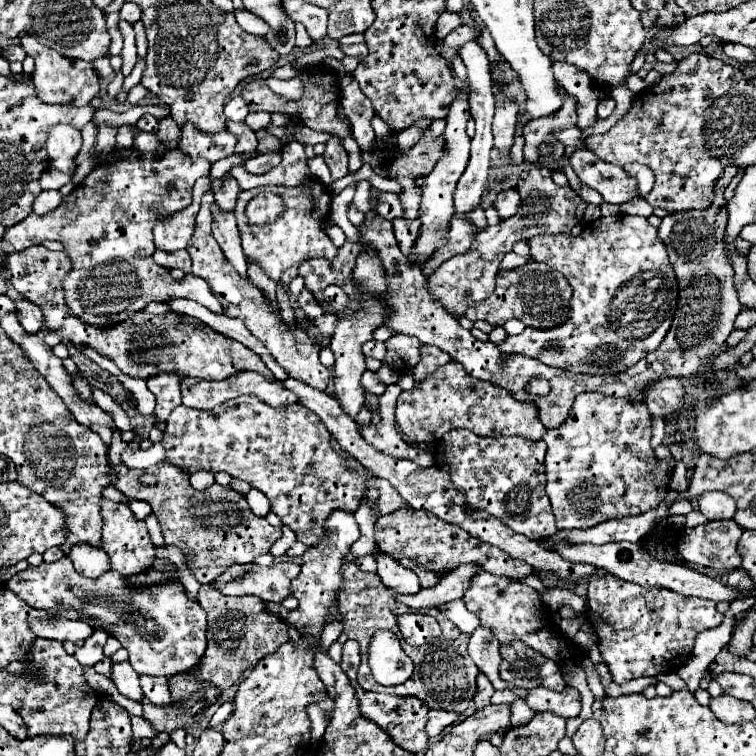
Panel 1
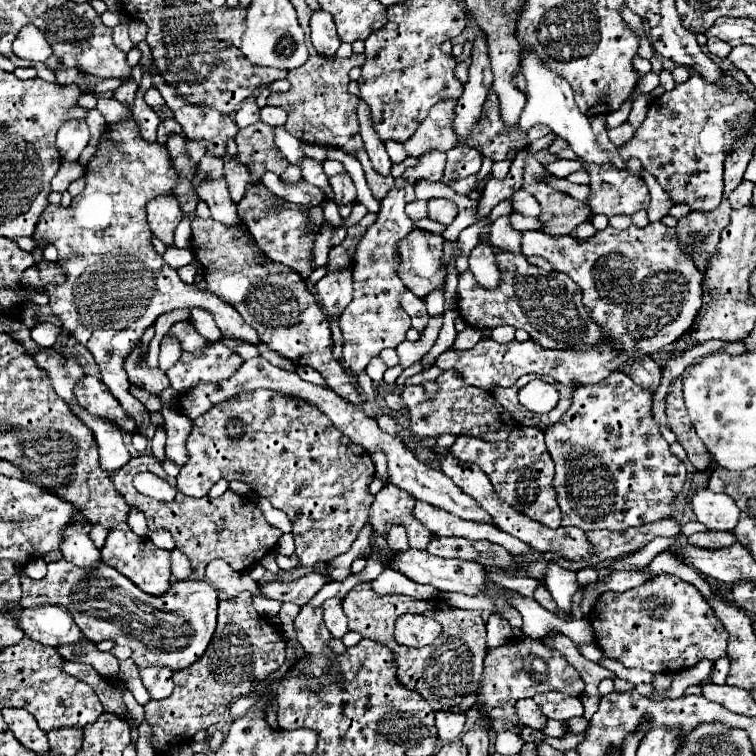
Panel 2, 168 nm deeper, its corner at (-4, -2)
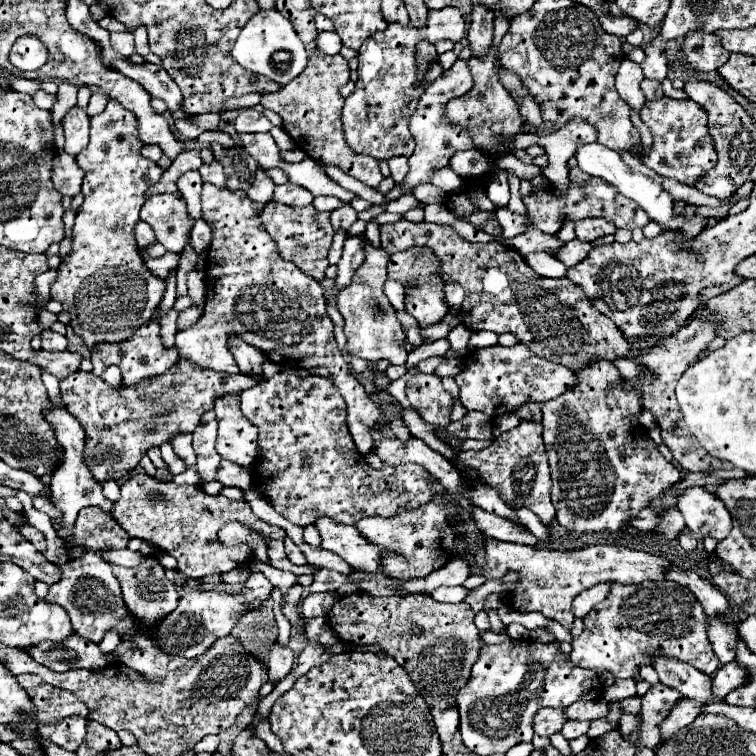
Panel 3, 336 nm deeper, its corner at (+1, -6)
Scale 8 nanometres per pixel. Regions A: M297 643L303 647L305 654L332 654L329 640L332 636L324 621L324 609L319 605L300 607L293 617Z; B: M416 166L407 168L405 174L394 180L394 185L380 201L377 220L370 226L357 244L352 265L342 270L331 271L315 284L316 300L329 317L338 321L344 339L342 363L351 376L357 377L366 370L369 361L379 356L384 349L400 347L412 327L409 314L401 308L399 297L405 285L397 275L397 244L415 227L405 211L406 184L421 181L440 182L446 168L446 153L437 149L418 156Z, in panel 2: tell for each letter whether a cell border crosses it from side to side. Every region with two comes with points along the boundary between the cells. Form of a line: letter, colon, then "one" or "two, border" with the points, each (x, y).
A: one
B: two, border (351, 266), (351, 299), (336, 318)

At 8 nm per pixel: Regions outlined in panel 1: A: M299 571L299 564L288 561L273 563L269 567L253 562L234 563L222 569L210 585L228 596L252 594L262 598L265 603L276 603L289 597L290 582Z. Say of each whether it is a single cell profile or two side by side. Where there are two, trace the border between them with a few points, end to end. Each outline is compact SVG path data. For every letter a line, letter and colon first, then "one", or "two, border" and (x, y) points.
A: one

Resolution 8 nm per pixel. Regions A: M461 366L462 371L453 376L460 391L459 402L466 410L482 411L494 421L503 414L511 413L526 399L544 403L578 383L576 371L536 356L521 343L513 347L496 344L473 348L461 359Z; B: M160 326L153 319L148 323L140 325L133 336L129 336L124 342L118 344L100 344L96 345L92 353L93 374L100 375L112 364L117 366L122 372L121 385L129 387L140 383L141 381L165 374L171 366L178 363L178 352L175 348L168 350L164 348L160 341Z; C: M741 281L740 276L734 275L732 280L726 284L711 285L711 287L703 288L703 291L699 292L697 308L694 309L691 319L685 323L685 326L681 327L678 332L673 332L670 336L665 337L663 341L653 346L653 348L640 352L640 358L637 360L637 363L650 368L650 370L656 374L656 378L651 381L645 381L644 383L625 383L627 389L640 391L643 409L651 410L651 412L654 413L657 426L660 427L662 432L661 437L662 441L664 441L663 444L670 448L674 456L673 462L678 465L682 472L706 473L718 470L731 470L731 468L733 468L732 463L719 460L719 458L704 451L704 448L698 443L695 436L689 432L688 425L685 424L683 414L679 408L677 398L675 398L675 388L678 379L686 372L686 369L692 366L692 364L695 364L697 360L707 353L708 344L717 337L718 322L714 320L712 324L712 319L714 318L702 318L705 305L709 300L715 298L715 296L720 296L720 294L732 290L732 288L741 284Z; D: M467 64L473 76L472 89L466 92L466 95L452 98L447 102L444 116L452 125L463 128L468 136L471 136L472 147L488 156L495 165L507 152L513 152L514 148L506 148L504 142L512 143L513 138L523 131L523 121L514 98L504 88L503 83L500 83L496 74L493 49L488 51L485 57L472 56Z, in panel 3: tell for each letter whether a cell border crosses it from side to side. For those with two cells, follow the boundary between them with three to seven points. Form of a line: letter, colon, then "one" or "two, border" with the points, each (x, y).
A: one
B: one
C: one
D: one

